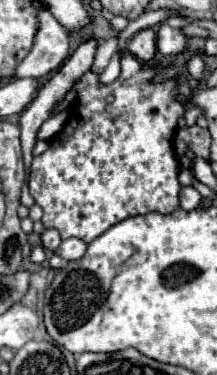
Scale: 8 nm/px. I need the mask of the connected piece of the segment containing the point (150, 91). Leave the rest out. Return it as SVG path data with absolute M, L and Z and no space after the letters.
M132 55L122 57L122 73L110 85L100 85L98 75L88 71L80 83L76 83L78 105L76 113L70 115L66 127L50 139L48 151L40 157L34 157L30 167L30 195L44 209L42 223L46 229L58 229L62 239L78 237L90 243L98 235L102 235L112 225L150 211L172 213L178 209L178 163L172 149L174 133L178 127L178 119L184 115L184 105L176 101L176 95L182 93L190 97L190 89L184 77L170 79L166 83L154 85L150 77L158 73L158 69L142 67Z

